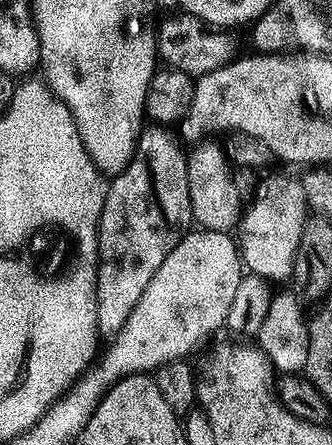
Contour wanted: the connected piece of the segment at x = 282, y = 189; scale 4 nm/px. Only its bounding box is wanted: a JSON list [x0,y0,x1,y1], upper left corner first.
[237,173,309,281]

